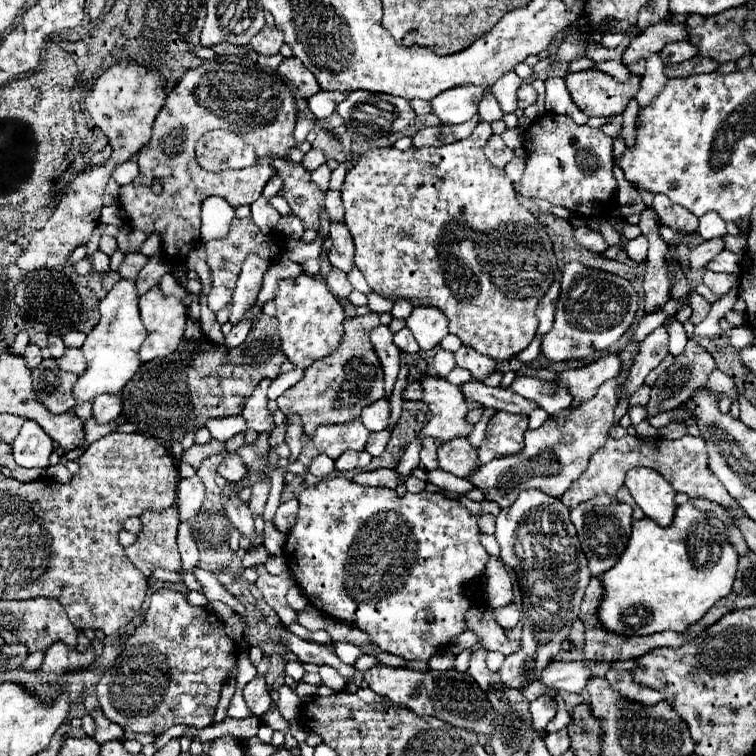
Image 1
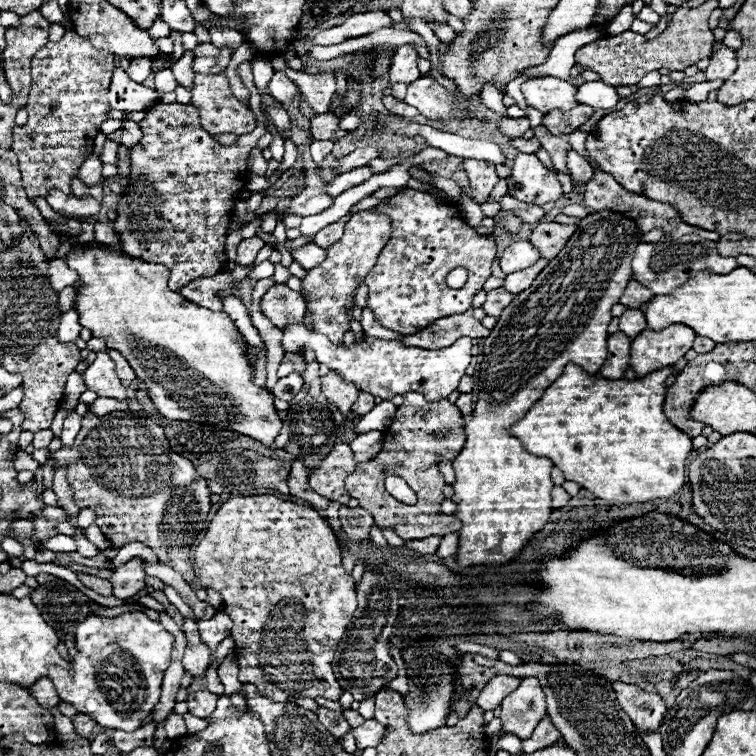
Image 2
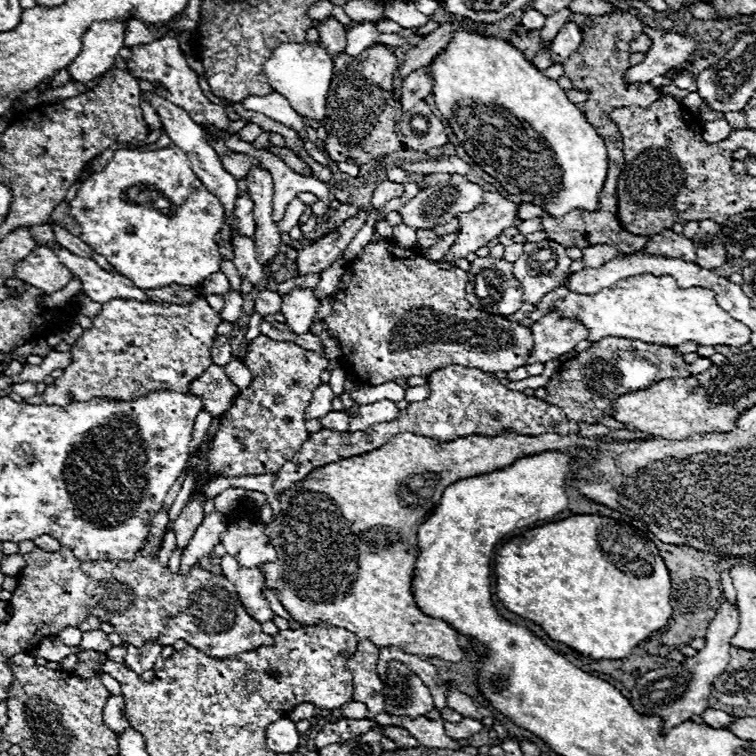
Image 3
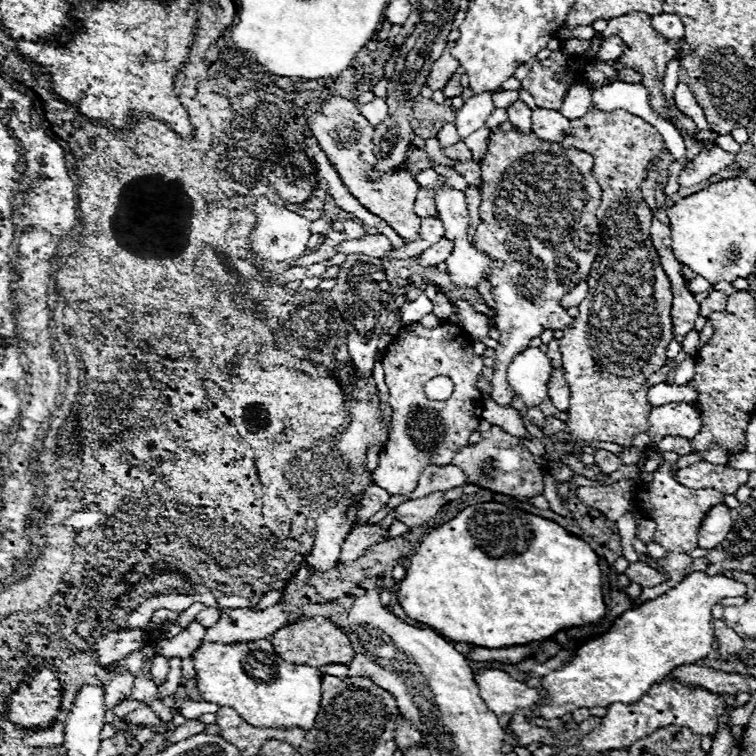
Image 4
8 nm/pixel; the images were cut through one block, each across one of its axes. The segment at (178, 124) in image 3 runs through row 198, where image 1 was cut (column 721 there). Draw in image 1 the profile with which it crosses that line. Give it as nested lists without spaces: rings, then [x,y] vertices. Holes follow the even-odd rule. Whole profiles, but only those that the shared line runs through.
[[[710,212],[706,216],[700,218],[700,228],[698,228],[698,234],[704,238],[704,240],[712,240],[712,238],[720,238],[720,236],[726,236],[726,222],[722,222],[722,218],[718,218],[718,214]]]

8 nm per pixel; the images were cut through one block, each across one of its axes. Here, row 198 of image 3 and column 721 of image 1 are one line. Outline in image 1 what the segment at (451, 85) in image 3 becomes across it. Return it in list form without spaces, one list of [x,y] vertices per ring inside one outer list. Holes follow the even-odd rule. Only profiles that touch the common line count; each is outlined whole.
[[[682,504],[682,506],[678,506],[676,516],[674,516],[674,522],[672,522],[672,526],[668,526],[668,528],[660,528],[660,526],[654,524],[654,520],[650,520],[650,518],[634,520],[634,522],[632,522],[630,542],[628,542],[626,550],[622,552],[620,560],[616,562],[614,568],[610,568],[608,572],[604,572],[604,574],[600,576],[604,594],[602,594],[602,600],[600,600],[600,606],[598,606],[598,622],[604,626],[604,630],[614,632],[614,634],[618,634],[618,636],[648,636],[648,634],[656,634],[656,632],[664,632],[664,630],[684,632],[690,624],[696,624],[720,598],[724,598],[726,594],[730,594],[736,568],[738,568],[738,552],[732,548],[732,544],[730,544],[728,538],[726,538],[726,526],[724,526],[724,524],[716,524],[710,514],[704,514],[704,512],[696,510],[692,504]]]

